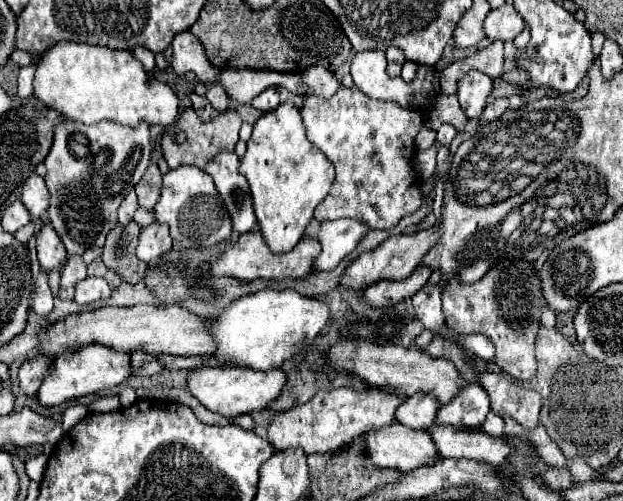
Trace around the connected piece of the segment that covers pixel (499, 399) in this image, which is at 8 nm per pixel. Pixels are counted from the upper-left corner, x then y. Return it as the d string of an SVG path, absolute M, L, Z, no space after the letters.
M480 371L476 375L476 383L482 385L488 393L494 413L502 417L512 417L526 429L536 429L540 425L538 415L542 407L542 397L538 391L524 389L502 373L492 371Z

